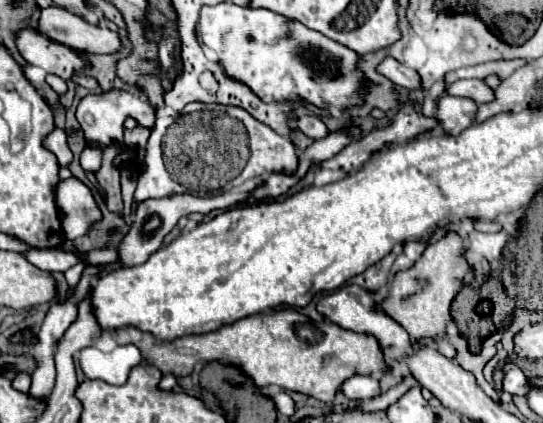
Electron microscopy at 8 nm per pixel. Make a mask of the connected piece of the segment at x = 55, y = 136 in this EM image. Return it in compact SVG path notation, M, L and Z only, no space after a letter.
M54 128L46 140L44 140L44 148L48 148L50 152L54 152L54 156L58 158L60 166L68 166L72 162L72 152L68 148L68 142L66 142L66 132L60 130L60 128Z

